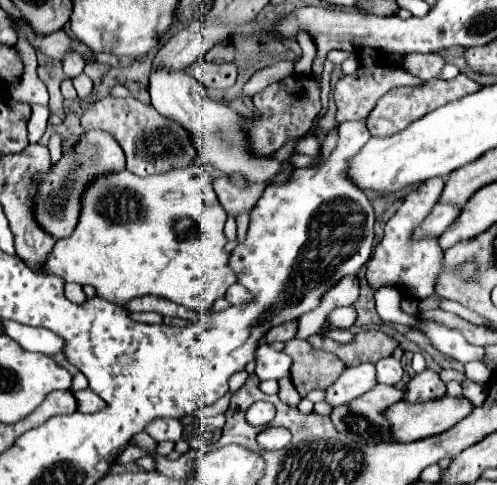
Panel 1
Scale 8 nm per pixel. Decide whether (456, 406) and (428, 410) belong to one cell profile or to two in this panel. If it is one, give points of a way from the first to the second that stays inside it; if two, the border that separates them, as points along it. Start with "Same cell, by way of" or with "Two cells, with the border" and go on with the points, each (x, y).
Same cell, by way of (442, 410)

